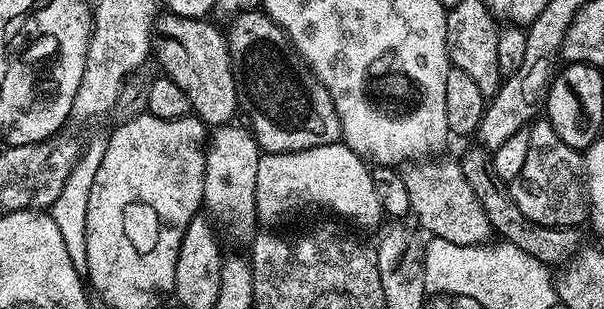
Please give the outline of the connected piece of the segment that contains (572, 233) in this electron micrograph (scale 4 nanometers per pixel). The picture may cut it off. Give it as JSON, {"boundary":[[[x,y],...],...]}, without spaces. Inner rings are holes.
{"boundary":[[[475,150],[466,152],[464,159],[459,160],[459,165],[470,189],[474,189],[474,197],[478,197],[486,213],[489,228],[495,233],[497,231],[500,234],[497,236],[503,242],[522,249],[522,253],[534,257],[540,263],[564,265],[575,259],[582,247],[579,235],[581,232],[575,227],[547,227],[530,221],[530,217],[526,217],[526,213],[522,213],[518,205],[514,205],[511,190],[492,174],[489,156],[481,150]]]}

